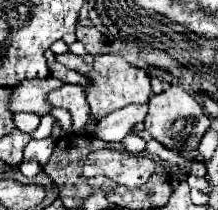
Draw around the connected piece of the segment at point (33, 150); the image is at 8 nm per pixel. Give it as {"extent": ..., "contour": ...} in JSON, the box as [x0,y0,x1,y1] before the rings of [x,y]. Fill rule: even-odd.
{"extent":[23,138,55,172],"contour":[[[43,138],[43,140],[31,140],[27,146],[25,146],[25,152],[23,152],[23,158],[25,160],[37,160],[39,162],[41,172],[44,172],[44,166],[49,162],[49,156],[53,152],[53,146],[55,146],[55,140],[53,138]]]}

